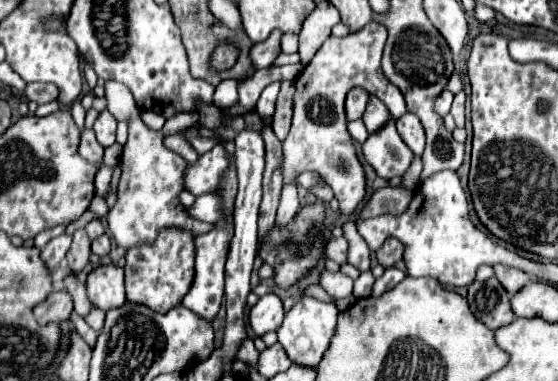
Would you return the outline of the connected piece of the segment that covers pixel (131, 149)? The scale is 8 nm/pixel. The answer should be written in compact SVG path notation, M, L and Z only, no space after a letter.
M106 82L106 102L108 110L116 120L128 122L128 142L122 152L122 176L118 182L118 200L108 212L108 230L118 246L132 248L142 244L152 244L160 230L178 228L190 232L192 236L206 234L214 230L212 224L200 222L188 214L180 202L180 192L184 190L184 172L188 162L174 150L162 144L162 134L150 130L140 114L136 114L136 102L130 90L118 82Z

